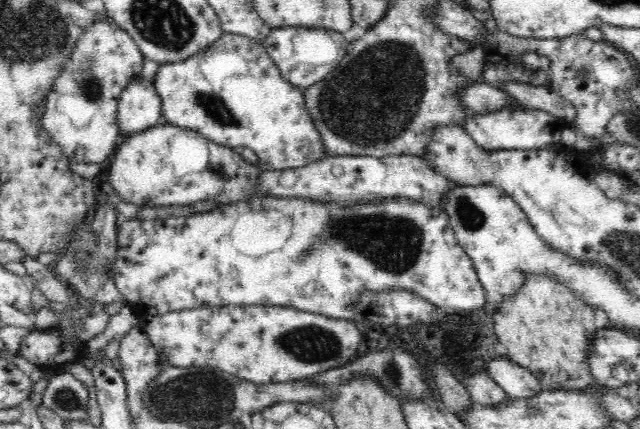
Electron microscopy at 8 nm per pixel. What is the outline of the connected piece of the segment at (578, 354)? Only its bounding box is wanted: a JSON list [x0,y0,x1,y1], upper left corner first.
[493,273,597,391]

